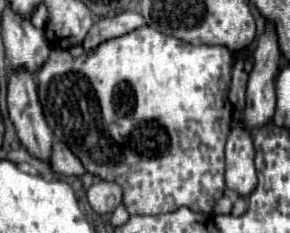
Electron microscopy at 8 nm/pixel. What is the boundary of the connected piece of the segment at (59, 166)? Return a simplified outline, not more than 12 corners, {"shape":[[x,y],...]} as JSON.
{"shape":[[62,141],[52,143],[56,175],[82,175],[82,163]]}

